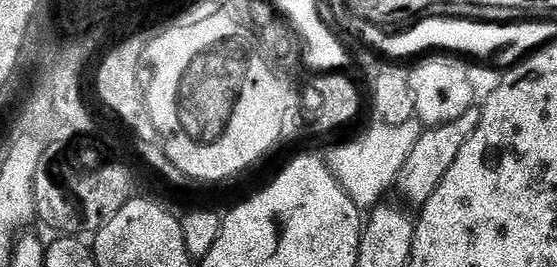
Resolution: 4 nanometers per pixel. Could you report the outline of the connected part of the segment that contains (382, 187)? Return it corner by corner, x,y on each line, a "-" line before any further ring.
413,117
402,125
386,125
377,122
376,127
361,133
357,139
344,143
326,155
326,162
332,176
339,181
341,189
354,201
354,205
361,209
371,209
385,198
384,195
396,186
398,173
402,173
402,165
406,165
406,157
414,145
418,145
422,134
422,124

